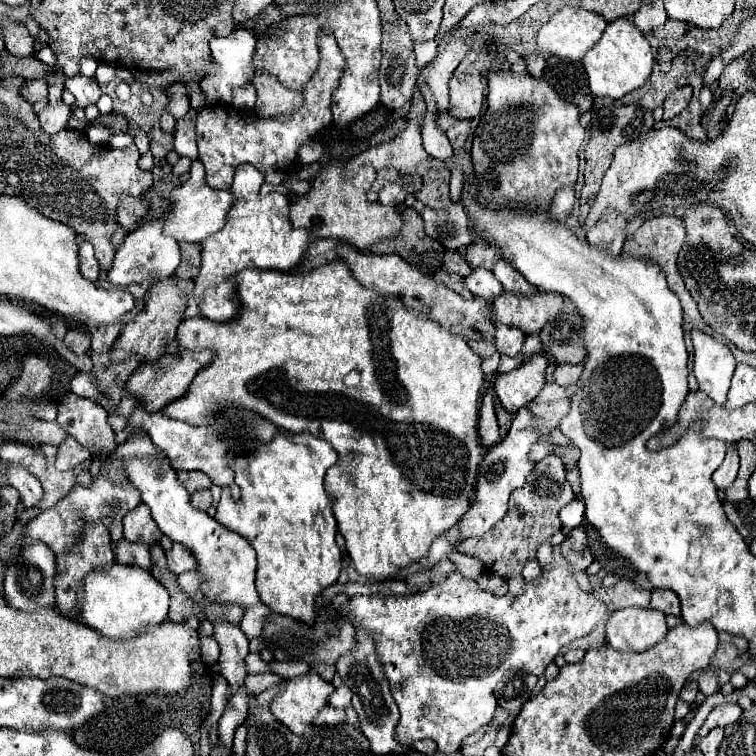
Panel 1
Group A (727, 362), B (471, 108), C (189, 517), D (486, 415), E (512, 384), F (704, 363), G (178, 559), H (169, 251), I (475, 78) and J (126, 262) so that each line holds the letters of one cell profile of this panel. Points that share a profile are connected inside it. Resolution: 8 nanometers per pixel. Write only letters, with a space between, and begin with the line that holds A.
A F
B I
C
D
E
G
H J

